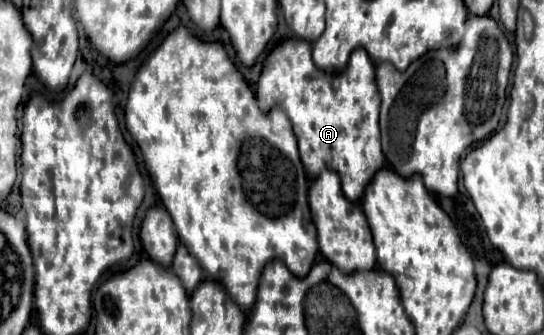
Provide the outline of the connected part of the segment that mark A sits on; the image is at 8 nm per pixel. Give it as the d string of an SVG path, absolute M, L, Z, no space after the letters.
M286 39L264 59L256 85L256 97L264 111L280 105L292 121L298 139L300 159L306 171L316 177L322 167L332 167L340 175L342 191L350 201L358 201L372 175L384 165L380 145L380 91L376 87L374 63L366 49L354 49L342 73L328 75L312 61L310 43Z

